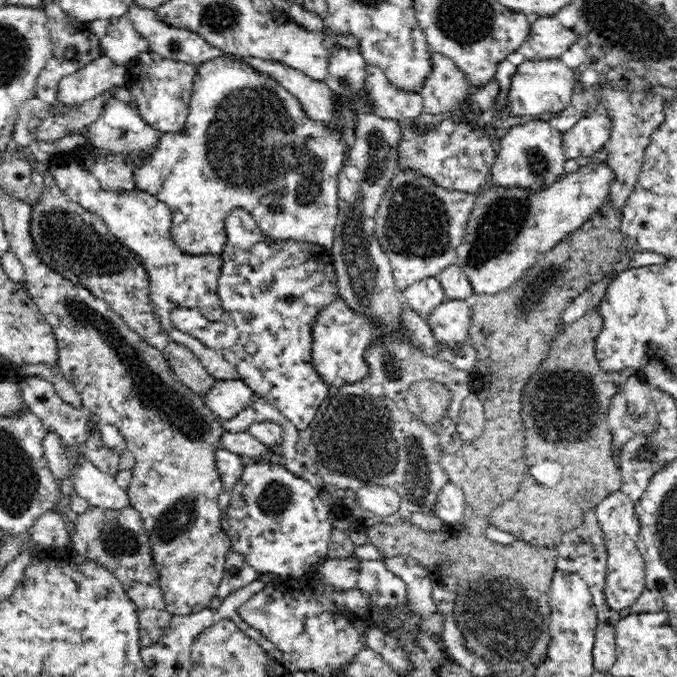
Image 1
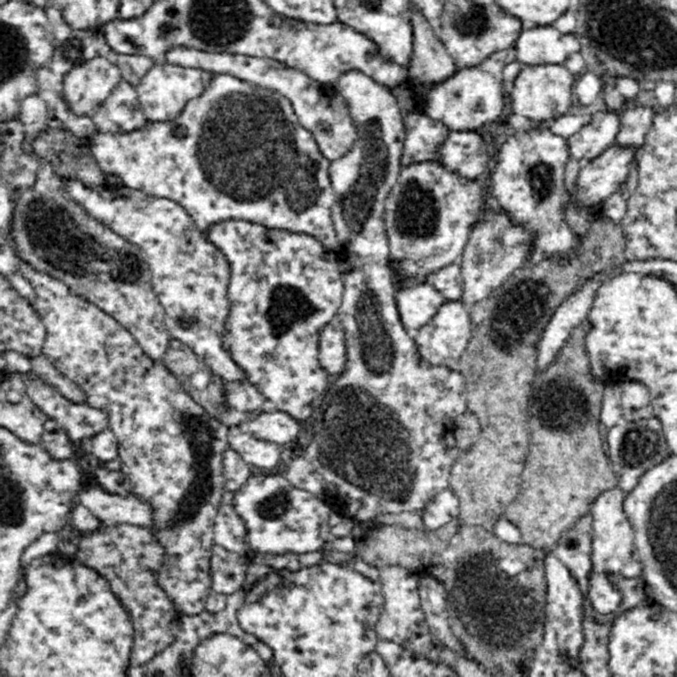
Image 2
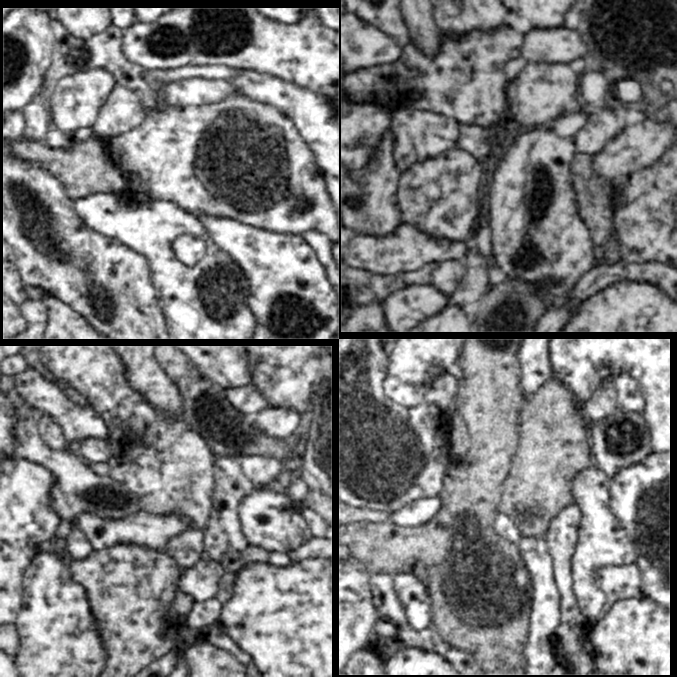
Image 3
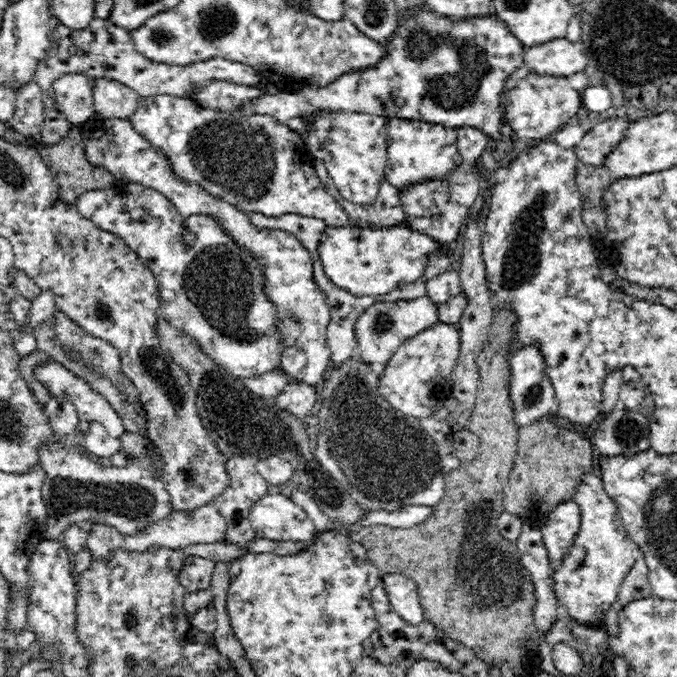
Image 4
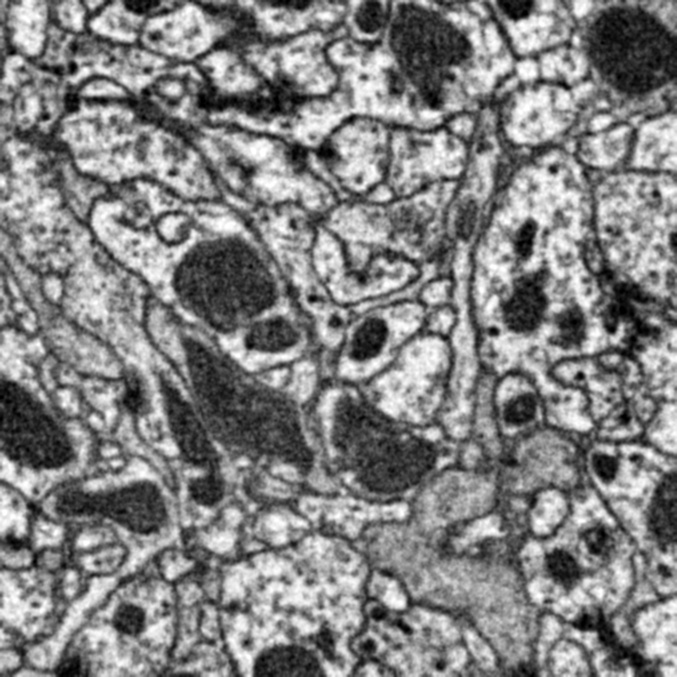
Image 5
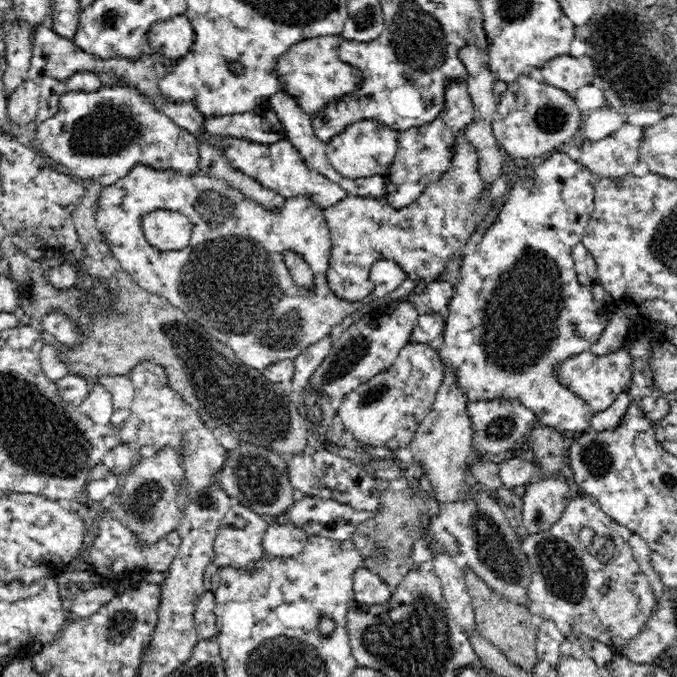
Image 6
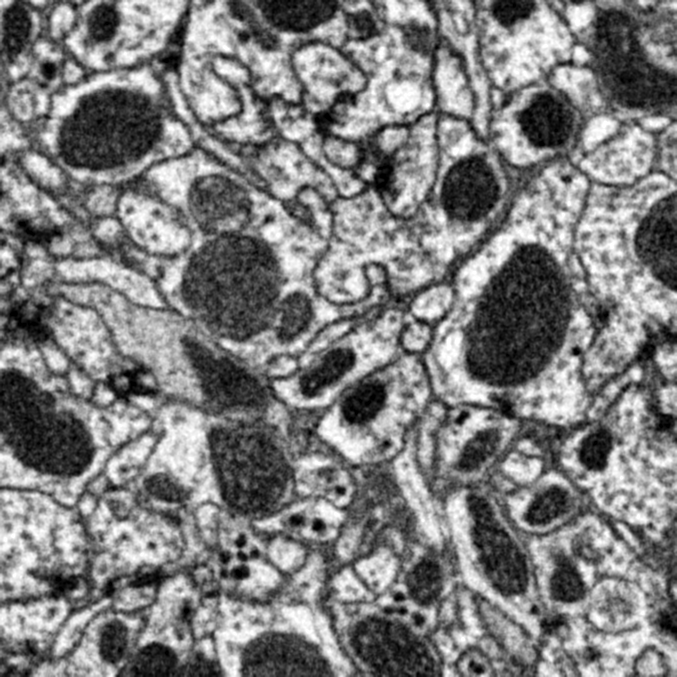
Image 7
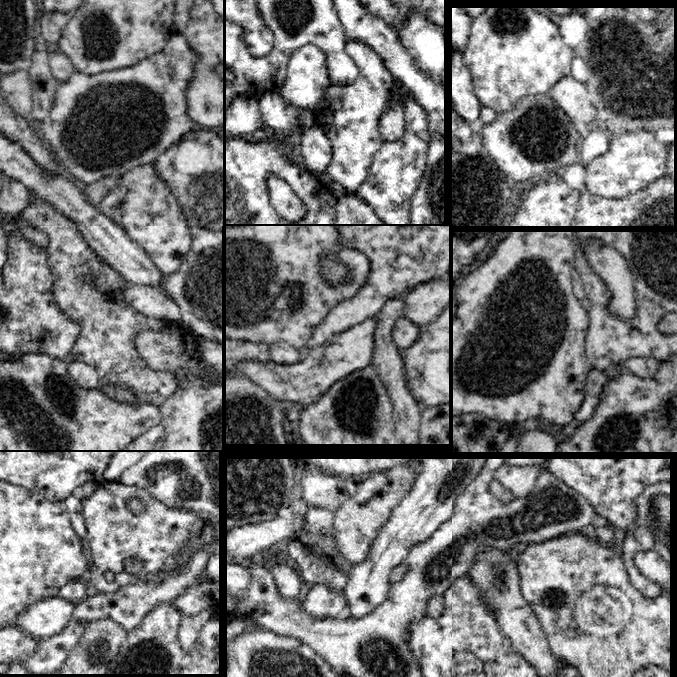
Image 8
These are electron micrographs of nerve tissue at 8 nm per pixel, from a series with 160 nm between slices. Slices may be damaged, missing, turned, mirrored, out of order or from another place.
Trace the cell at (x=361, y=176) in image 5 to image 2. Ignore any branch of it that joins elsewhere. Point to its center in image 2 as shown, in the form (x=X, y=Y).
(x=317, y=108)

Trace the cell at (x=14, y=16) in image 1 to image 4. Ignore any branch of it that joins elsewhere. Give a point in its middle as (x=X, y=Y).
(x=24, y=39)

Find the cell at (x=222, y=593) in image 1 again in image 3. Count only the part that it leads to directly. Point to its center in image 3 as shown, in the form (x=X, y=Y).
(x=204, y=581)

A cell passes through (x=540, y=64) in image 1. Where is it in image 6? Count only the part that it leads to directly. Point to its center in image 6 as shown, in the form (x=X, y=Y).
(x=532, y=120)

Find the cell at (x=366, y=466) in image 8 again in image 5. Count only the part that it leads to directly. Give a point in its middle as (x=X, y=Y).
(x=410, y=392)

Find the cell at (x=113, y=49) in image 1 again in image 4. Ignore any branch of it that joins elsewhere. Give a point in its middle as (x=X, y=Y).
(x=262, y=23)

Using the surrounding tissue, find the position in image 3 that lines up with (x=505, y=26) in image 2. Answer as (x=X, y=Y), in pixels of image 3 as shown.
(x=507, y=19)

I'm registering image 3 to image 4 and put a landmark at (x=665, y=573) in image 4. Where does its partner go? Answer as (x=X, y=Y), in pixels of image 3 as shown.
(x=658, y=571)

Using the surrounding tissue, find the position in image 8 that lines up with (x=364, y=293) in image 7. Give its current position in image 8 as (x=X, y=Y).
(x=362, y=286)

